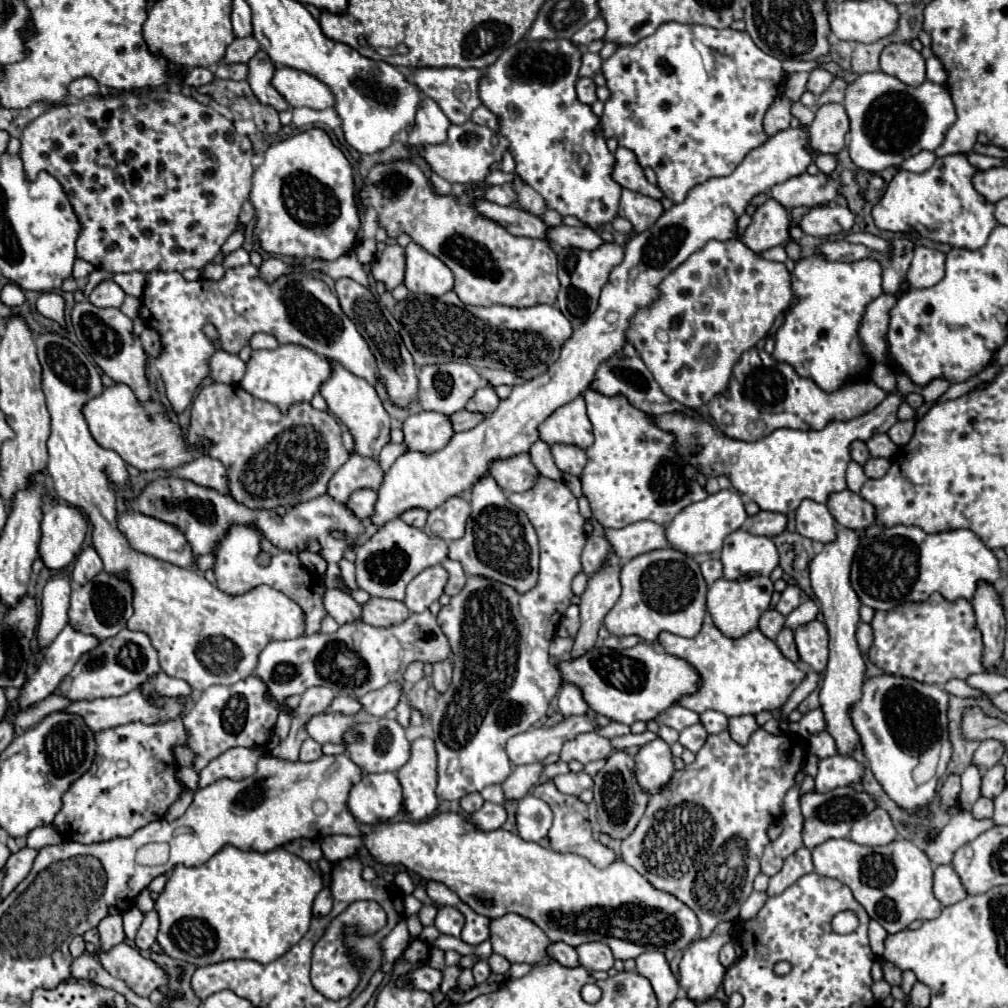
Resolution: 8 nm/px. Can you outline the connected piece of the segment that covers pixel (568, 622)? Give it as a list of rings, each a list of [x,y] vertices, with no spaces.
[[[569,606],[569,608],[567,608],[567,612],[563,614],[561,624],[567,628],[569,636],[571,636],[571,638],[575,638],[577,630],[579,630],[579,608],[577,608],[577,606]]]

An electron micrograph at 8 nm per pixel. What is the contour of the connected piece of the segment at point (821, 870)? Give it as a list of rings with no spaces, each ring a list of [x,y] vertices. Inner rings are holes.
[[[849,838],[827,840],[811,850],[815,872],[847,884],[853,898],[889,934],[909,928],[915,920],[933,920],[941,902],[933,896],[933,866],[927,854],[909,840],[895,840],[885,846],[861,846]]]

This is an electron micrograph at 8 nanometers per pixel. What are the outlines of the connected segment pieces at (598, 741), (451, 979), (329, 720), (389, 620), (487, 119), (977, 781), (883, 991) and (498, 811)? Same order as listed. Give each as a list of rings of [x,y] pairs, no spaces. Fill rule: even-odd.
[[[585,732],[577,734],[573,740],[567,740],[561,748],[561,760],[571,762],[579,760],[581,764],[587,764],[591,760],[605,760],[613,752],[613,746],[609,738],[599,736],[597,732]]]
[[[458,965],[446,967],[445,970],[443,970],[443,978],[439,990],[442,993],[447,994],[448,991],[456,987],[461,971],[462,969]]]
[[[321,712],[321,714],[313,714],[305,722],[305,730],[319,744],[325,744],[325,742],[343,744],[343,732],[347,732],[347,728],[351,728],[353,724],[355,720],[351,716]]]
[[[371,598],[363,606],[363,622],[371,626],[395,626],[401,624],[405,618],[409,618],[409,610],[403,602],[397,600],[385,600],[385,598]]]
[[[479,106],[475,112],[473,112],[473,118],[471,118],[475,124],[483,124],[483,126],[489,126],[493,130],[499,130],[499,116],[493,114],[489,108],[485,106]]]
[[[969,766],[961,776],[961,792],[959,792],[959,808],[971,810],[971,806],[977,802],[981,788],[981,772],[975,766]]]
[[[882,979],[873,983],[871,991],[876,1000],[882,1001],[891,994],[891,986]]]
[[[485,802],[483,808],[479,812],[475,812],[475,816],[467,816],[479,830],[497,830],[505,824],[507,820],[507,812],[503,806],[499,804],[491,804]]]

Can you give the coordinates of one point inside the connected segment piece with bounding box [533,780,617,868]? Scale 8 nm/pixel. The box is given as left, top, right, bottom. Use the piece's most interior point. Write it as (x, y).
(569, 833)

